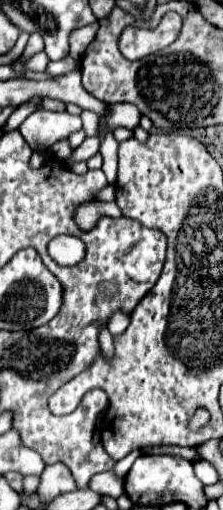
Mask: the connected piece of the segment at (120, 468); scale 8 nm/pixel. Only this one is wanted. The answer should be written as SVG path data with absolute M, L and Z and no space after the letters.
M133 451L131 455L127 455L125 459L121 459L121 461L117 461L115 463L115 467L113 467L113 473L119 477L119 479L123 479L125 475L127 475L127 471L131 469L131 465L133 465L133 461L139 457L141 453L139 451Z

